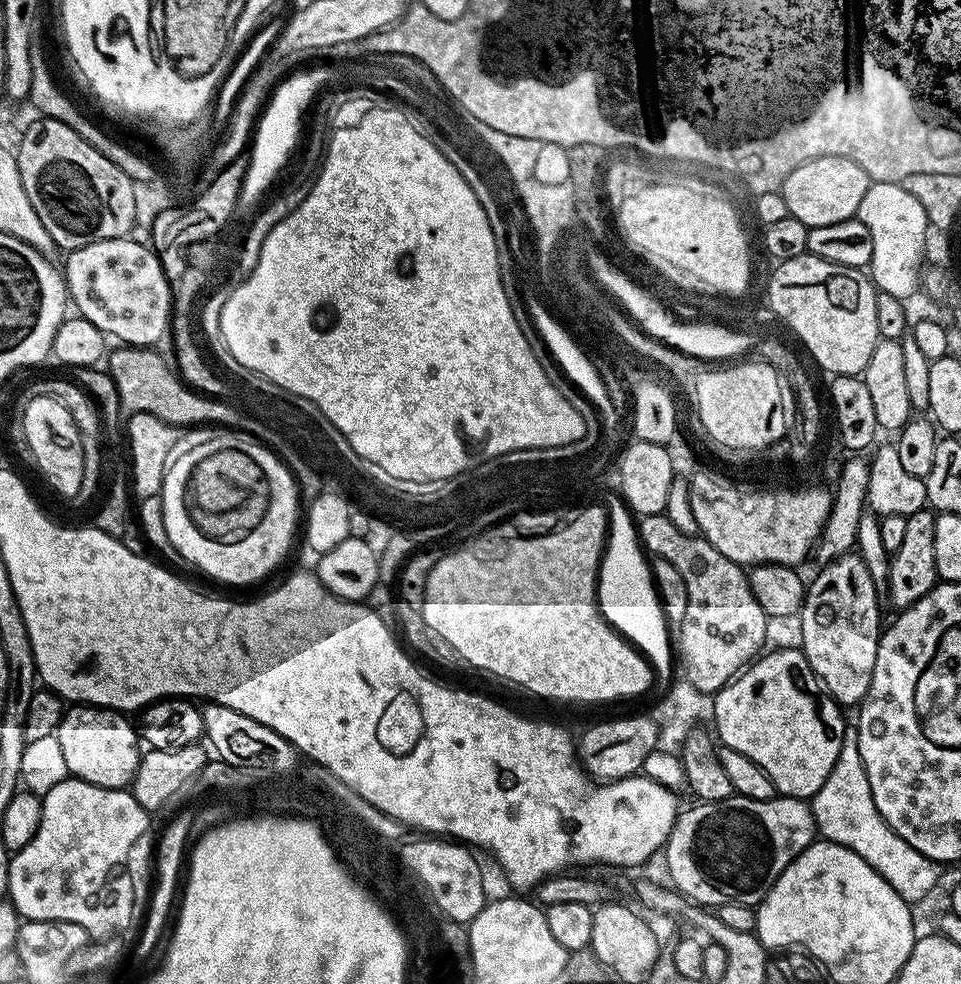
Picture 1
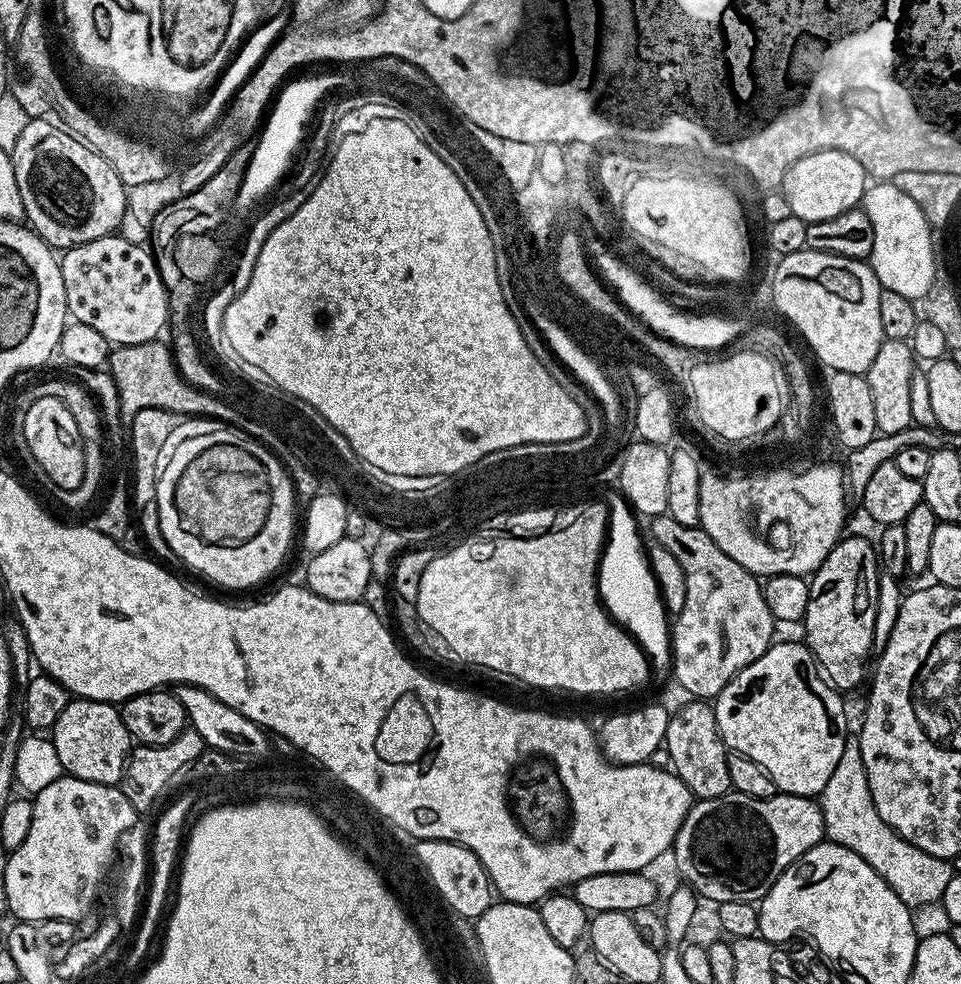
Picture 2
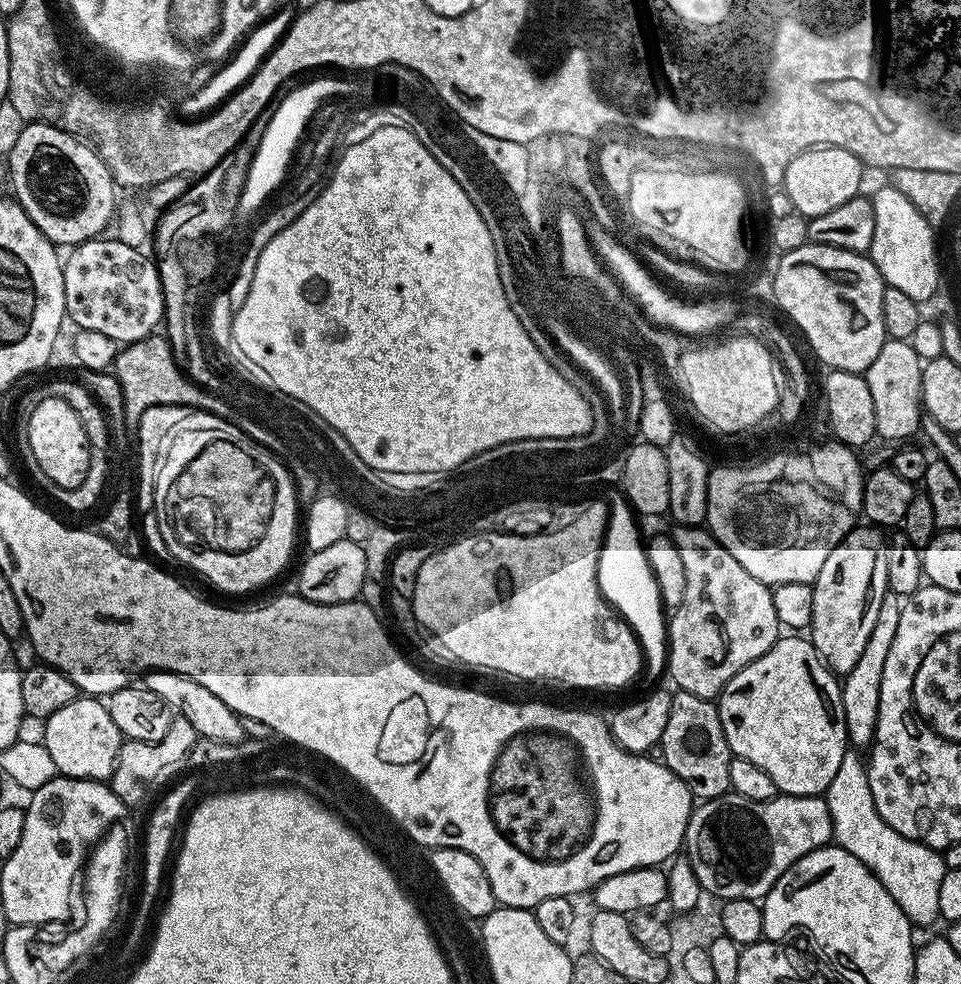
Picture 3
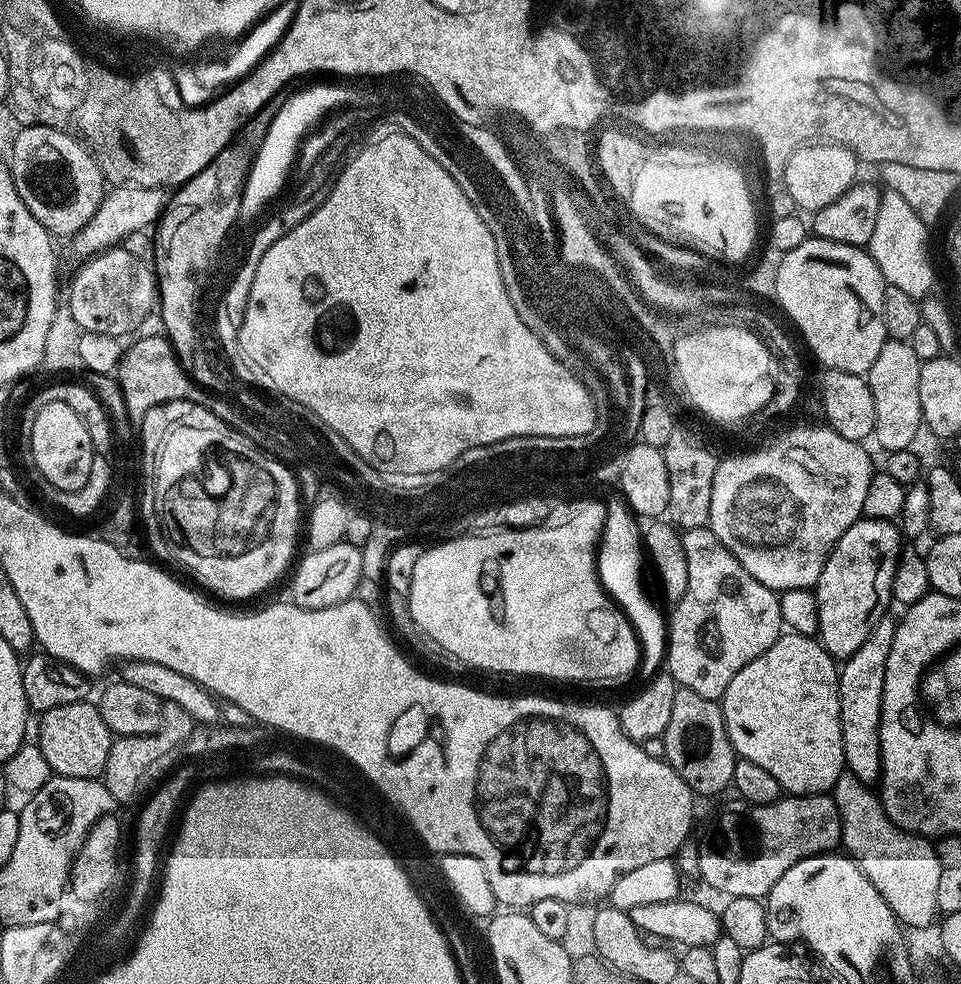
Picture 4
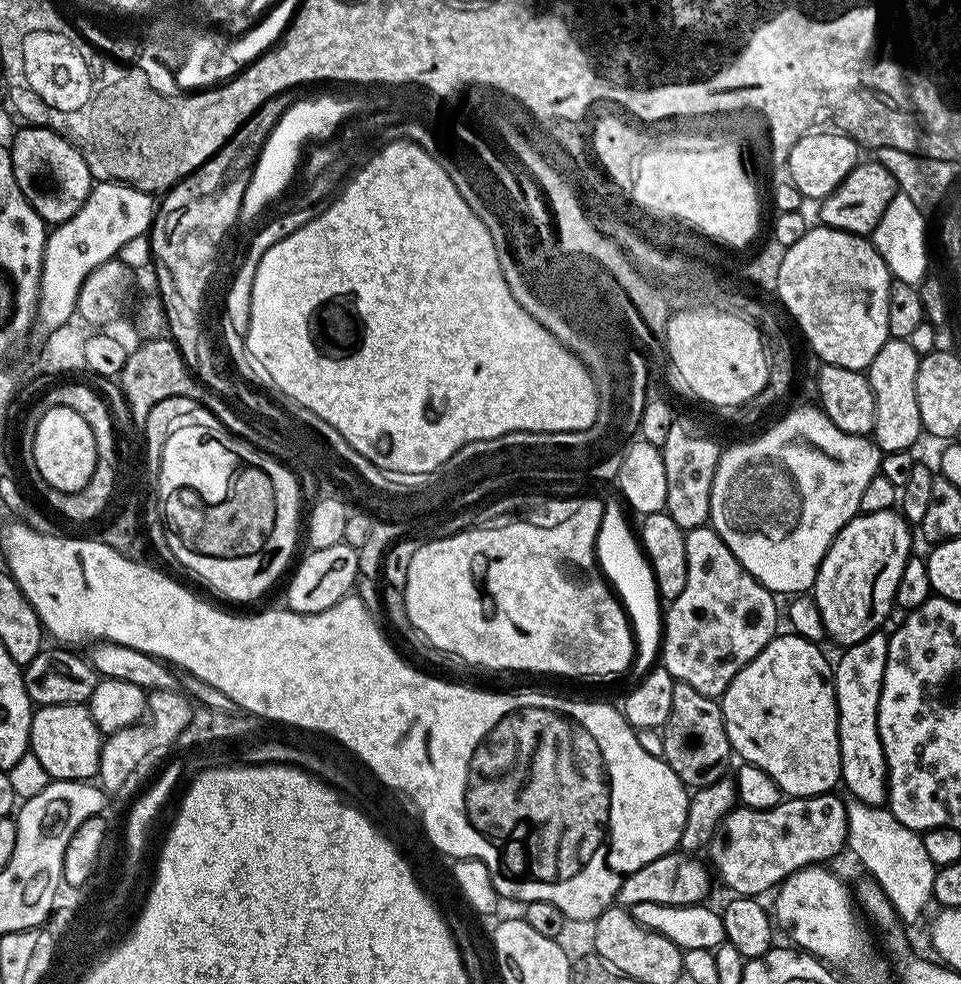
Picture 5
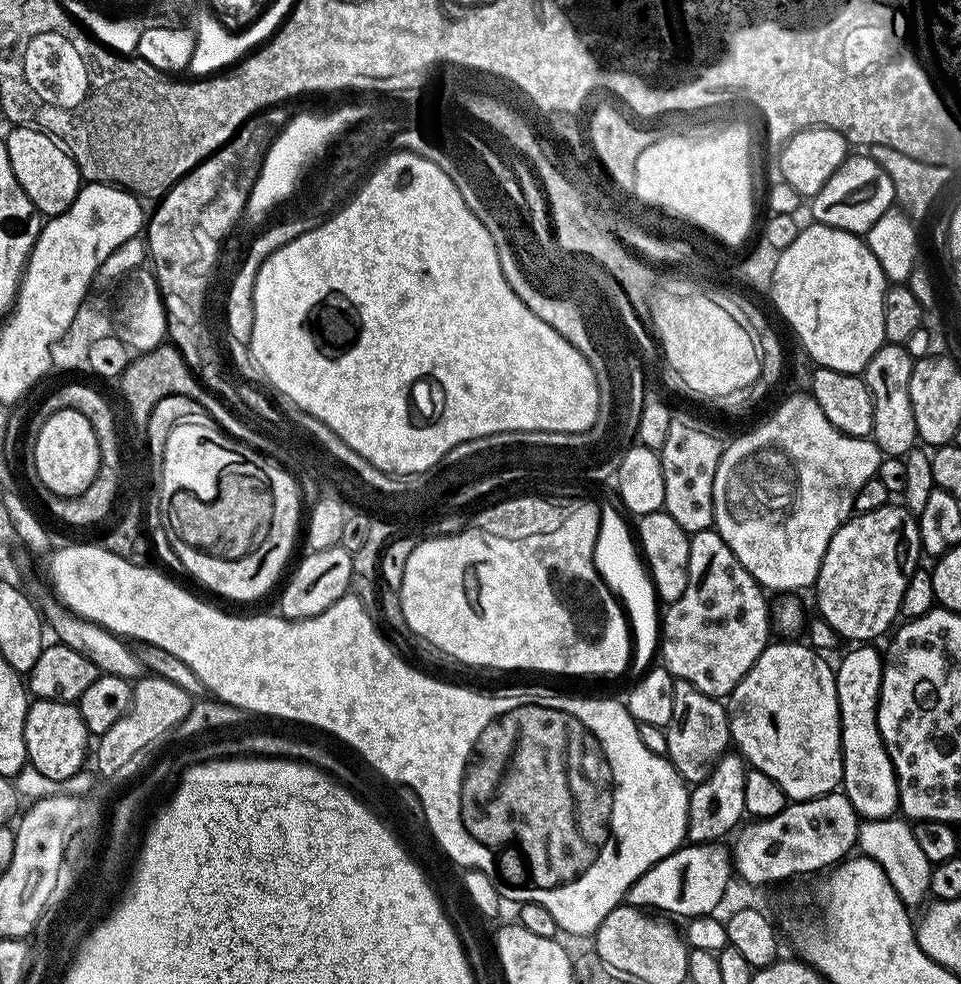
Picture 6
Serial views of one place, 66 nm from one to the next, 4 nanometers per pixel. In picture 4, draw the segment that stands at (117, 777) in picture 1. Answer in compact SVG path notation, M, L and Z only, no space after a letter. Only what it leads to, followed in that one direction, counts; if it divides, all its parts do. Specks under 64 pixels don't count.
M92 702L67 704L43 713L40 720L38 743L51 771L66 778L94 780L103 777L106 758L114 739L112 731L102 722L99 707Z

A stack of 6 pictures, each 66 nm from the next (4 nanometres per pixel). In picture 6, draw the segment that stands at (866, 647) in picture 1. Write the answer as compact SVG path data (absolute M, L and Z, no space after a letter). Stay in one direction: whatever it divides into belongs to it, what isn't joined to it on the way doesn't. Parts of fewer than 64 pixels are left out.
M889 502L878 510L853 515L836 531L822 558L820 573L814 585L816 604L820 607L818 612L845 641L875 641L875 636L882 635L888 627L891 629L897 623L906 582L913 572L917 571L919 564L916 563L922 560L920 526L917 517L903 506L895 508L894 504Z

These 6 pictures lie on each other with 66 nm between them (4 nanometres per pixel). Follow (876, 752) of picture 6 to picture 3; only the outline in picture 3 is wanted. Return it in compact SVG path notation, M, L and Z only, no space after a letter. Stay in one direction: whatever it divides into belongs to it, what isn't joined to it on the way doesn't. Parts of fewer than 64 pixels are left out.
M893 592L883 596L882 607L878 610L878 621L870 632L862 657L858 658L854 669L845 673L841 683L843 717L846 718L846 728L849 743L858 750L871 747L876 736L878 702L881 696L882 669L886 664L886 657L890 652L891 643L894 642L895 631L898 630L901 599Z

